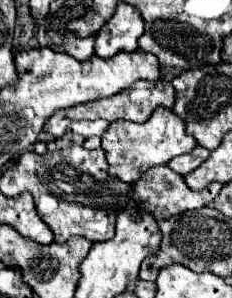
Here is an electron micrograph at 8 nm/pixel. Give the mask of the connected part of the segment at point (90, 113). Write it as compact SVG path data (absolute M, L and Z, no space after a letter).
M136 81L132 83L124 93L118 93L114 97L106 97L106 99L96 99L90 103L82 103L82 105L74 105L70 109L62 109L56 111L46 123L44 123L44 131L54 135L54 137L62 137L66 133L66 127L70 125L70 121L76 119L106 119L106 121L118 121L118 119L128 119L134 123L144 123L156 107L168 107L172 109L174 105L174 87L168 81L160 81L160 83L150 83L150 81Z

